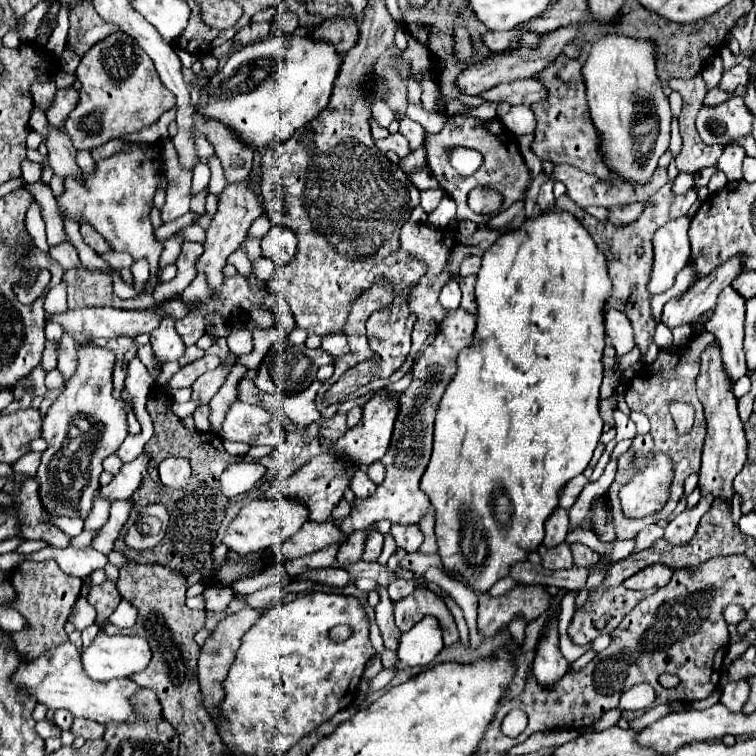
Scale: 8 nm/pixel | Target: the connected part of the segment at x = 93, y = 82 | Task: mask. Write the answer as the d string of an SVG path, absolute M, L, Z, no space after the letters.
M123 31L109 35L83 55L77 67L77 79L81 83L81 101L69 113L65 131L79 151L93 151L115 137L133 135L153 125L175 105L173 93L161 83L149 55Z

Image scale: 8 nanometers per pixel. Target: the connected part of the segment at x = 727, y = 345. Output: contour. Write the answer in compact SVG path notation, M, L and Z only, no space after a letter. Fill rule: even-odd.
M725 287L717 299L715 305L715 313L713 317L705 323L705 329L709 333L715 335L715 339L721 345L721 357L723 357L723 365L727 375L737 381L741 375L747 375L747 367L745 367L745 353L743 353L743 323L745 323L745 305L747 299L743 295L737 295L737 291L733 291L733 287Z

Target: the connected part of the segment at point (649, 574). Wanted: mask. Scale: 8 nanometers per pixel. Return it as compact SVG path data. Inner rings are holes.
M655 563L655 565L641 569L633 577L625 579L623 583L629 589L653 589L653 587L659 589L659 587L665 587L669 583L671 575L673 575L671 567L665 567L665 563Z

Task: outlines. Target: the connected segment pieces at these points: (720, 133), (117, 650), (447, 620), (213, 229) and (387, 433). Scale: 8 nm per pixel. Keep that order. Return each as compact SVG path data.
M733 95L729 101L701 109L697 115L697 131L707 145L727 145L739 137L751 135L753 115L741 95Z
M103 631L95 637L89 649L81 651L83 657L83 667L87 675L95 681L109 681L109 679L129 679L139 671L145 671L151 659L151 649L145 637L137 635L105 635Z
M417 589L409 597L393 603L393 617L401 631L409 631L409 627L419 623L425 615L433 615L439 619L445 645L451 645L459 639L453 615L449 613L447 605L435 597L435 593L429 593L427 589Z
M251 179L243 181L243 183L233 183L229 187L223 189L223 193L219 195L219 211L215 213L209 229L207 229L207 239L205 239L205 251L203 255L199 255L195 269L197 273L205 273L209 287L213 287L213 291L217 291L217 287L221 287L225 275L223 275L223 267L227 265L227 257L239 249L239 245L245 241L247 229L249 225L261 215L261 207L257 201L257 195L253 193L253 185Z
M387 389L375 391L375 395L363 405L363 417L361 417L363 425L355 425L337 441L337 453L349 459L353 465L369 465L373 461L379 461L391 443L393 423L397 421L397 397L401 395Z

